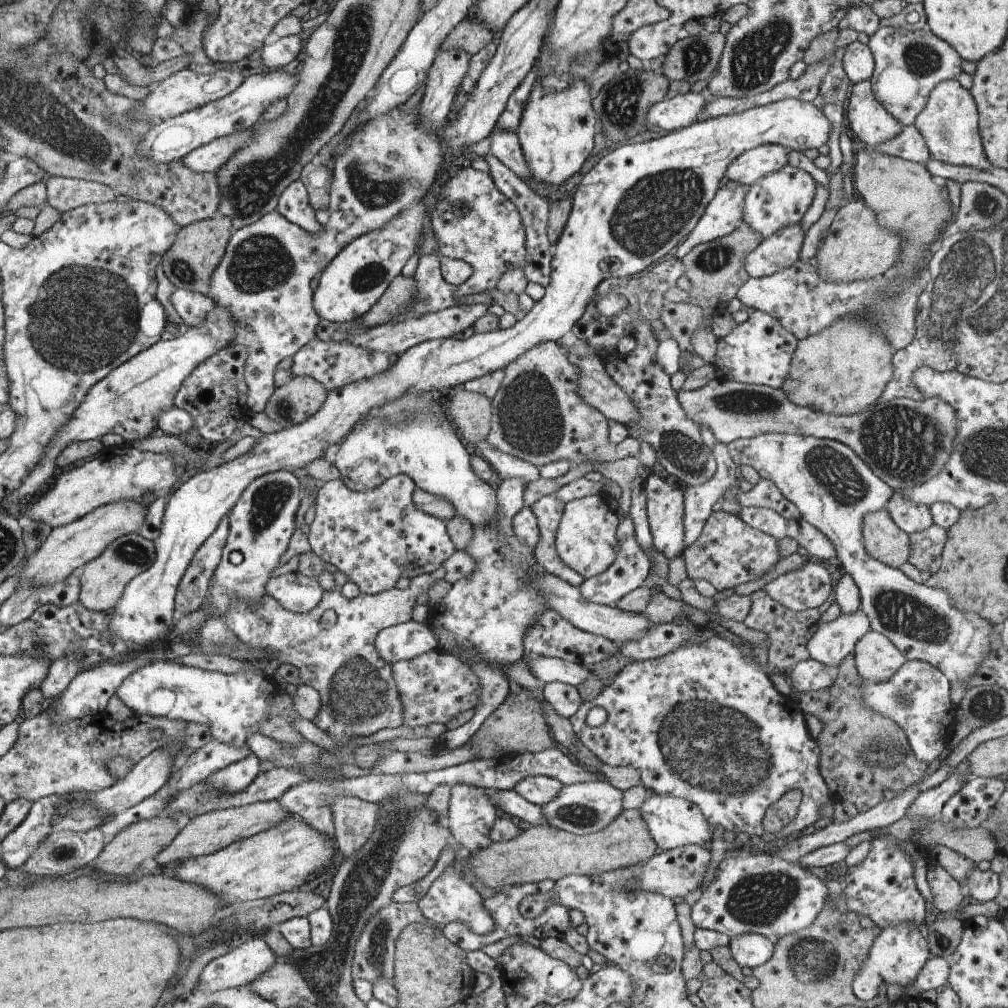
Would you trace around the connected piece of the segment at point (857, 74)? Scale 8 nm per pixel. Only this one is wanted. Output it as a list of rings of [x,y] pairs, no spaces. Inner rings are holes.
[[[856,40],[845,47],[841,65],[849,80],[856,84],[871,80],[875,69],[875,58],[869,45]]]

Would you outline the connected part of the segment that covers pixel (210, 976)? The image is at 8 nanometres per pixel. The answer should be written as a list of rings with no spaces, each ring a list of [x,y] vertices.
[[[252,936],[234,941],[231,952],[210,961],[204,968],[200,975],[198,989],[213,993],[226,990],[228,987],[250,985],[274,966],[277,957],[262,936]]]

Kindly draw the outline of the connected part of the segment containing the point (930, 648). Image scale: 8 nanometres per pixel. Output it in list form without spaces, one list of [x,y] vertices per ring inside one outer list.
[[[764,433],[749,439],[738,439],[727,444],[728,452],[732,457],[732,460],[737,464],[738,468],[742,465],[750,465],[762,479],[771,480],[780,490],[781,494],[784,495],[790,502],[793,502],[798,508],[800,514],[806,519],[812,526],[815,526],[825,534],[832,542],[836,551],[835,562],[839,565],[843,572],[850,574],[854,579],[856,586],[859,588],[861,596],[861,609],[871,624],[873,631],[879,632],[889,638],[896,648],[905,656],[906,661],[912,659],[918,659],[920,661],[926,661],[930,663],[934,668],[937,668],[946,678],[949,680],[951,686],[951,701],[958,707],[962,697],[965,695],[967,688],[967,680],[972,678],[978,666],[982,664],[982,660],[988,658],[988,654],[993,650],[993,643],[996,640],[996,634],[1001,630],[999,624],[991,623],[988,619],[982,618],[978,613],[974,611],[961,611],[954,606],[954,603],[950,600],[950,595],[946,594],[945,590],[938,590],[934,587],[928,587],[924,583],[917,583],[914,579],[908,578],[902,570],[898,567],[891,567],[890,565],[884,564],[882,561],[875,559],[872,555],[868,554],[863,543],[863,534],[861,533],[863,520],[866,514],[880,510],[884,508],[885,504],[890,500],[893,495],[893,488],[890,488],[878,475],[874,474],[873,470],[849,447],[841,442],[832,439],[819,439],[812,435],[791,435],[788,433]]]

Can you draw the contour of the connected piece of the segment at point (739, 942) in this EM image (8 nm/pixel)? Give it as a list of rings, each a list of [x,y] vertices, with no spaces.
[[[746,933],[731,938],[730,947],[734,960],[741,966],[748,968],[759,967],[770,960],[775,949],[774,943],[758,933]]]

